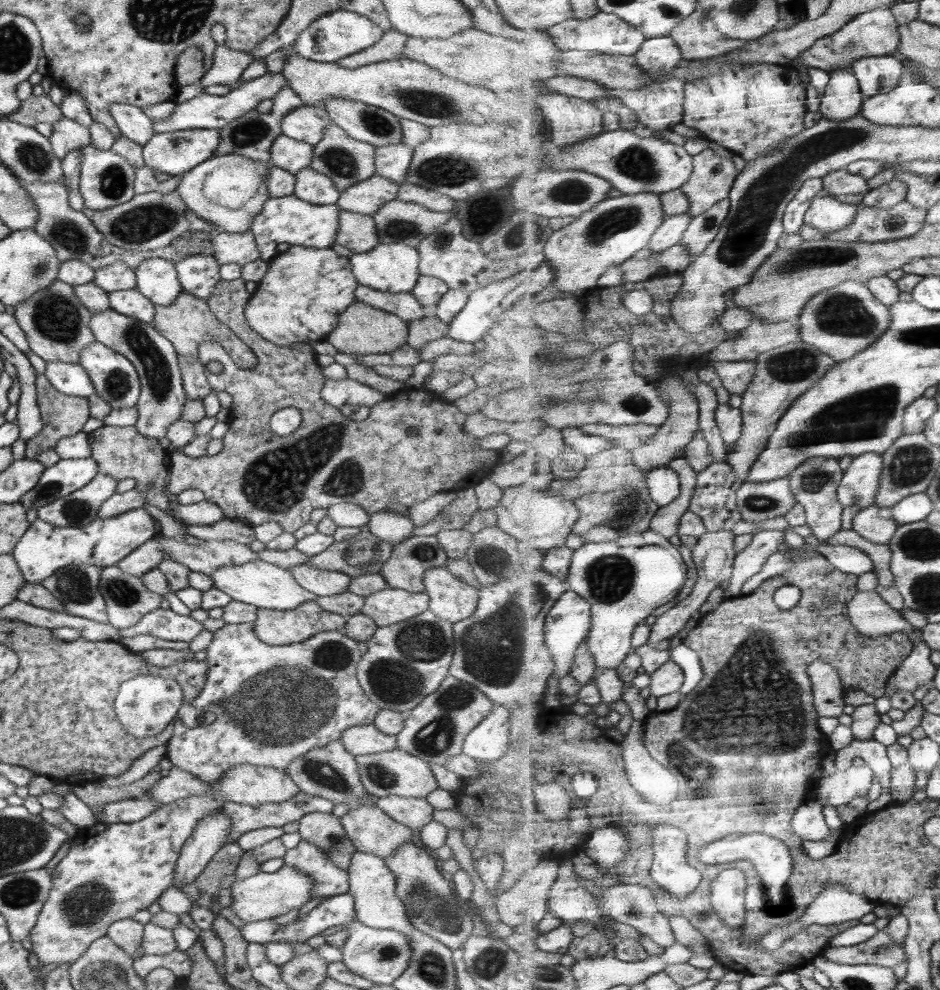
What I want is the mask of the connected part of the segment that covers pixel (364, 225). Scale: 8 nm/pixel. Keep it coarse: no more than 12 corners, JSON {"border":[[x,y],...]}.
{"border":[[339,209],[335,243],[353,253],[380,243],[373,218]]}

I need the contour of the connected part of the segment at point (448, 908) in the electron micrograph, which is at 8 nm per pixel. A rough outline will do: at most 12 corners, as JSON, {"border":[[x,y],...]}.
{"border":[[434,854],[384,857],[408,919],[451,951],[473,935]]}

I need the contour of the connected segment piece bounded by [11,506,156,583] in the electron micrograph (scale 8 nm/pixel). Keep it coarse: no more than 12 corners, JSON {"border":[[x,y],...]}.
{"border":[[144,506],[80,527],[31,522],[11,555],[26,583],[115,565],[156,536]]}

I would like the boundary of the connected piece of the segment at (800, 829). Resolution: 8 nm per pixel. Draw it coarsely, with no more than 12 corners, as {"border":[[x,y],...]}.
{"border":[[817,799],[802,806],[793,821],[805,840],[827,840],[833,829]]}

